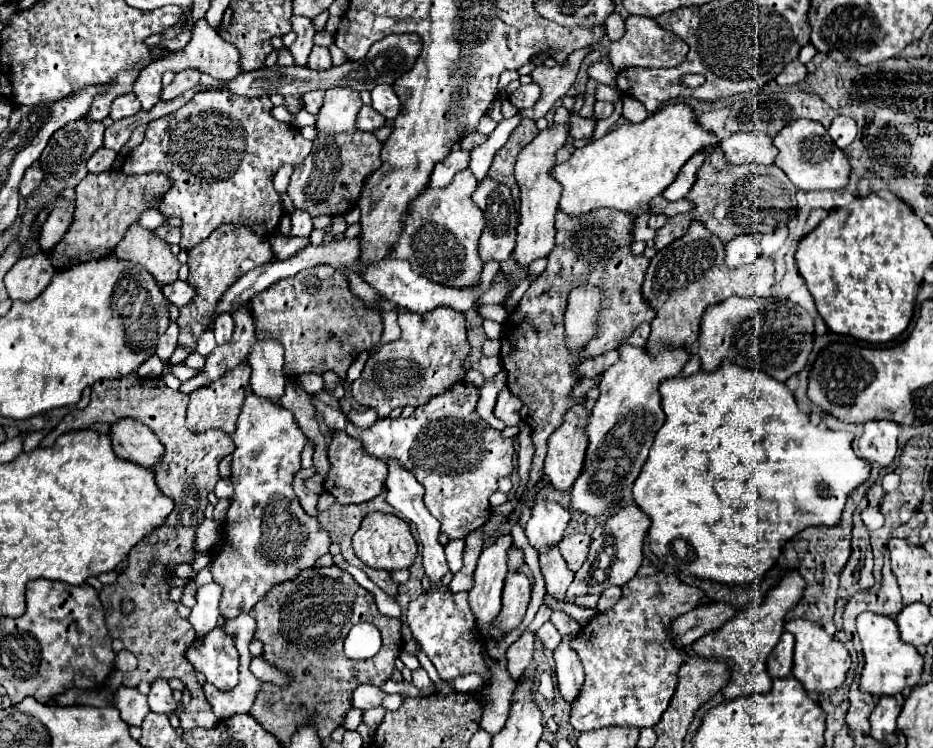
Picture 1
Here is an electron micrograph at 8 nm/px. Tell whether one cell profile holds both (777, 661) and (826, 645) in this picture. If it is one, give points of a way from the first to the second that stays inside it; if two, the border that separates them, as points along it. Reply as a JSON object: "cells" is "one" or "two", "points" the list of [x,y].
{"cells":"two","points":[[785,631],[791,632],[795,636],[795,652],[793,657],[793,668],[791,675]]}

